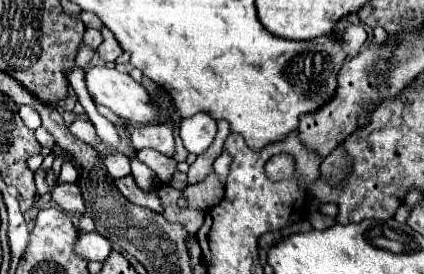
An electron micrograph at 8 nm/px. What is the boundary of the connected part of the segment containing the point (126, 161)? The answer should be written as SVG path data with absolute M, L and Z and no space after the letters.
M110 150L110 154L106 154L106 168L110 172L112 178L122 178L130 174L130 158Z

